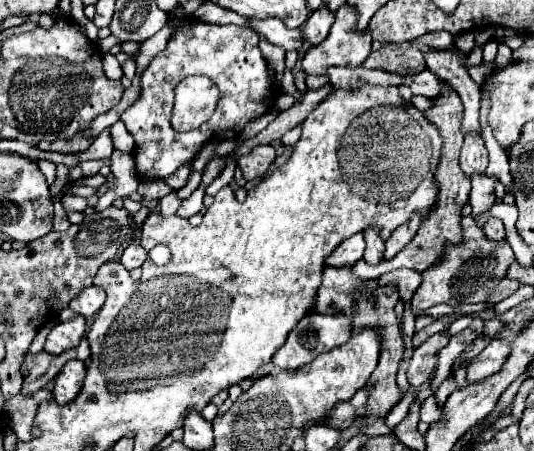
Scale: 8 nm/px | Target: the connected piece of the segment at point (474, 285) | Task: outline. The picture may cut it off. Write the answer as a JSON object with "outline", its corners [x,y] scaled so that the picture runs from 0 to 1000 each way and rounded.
{"outline":[[[882,479],[867,483],[867,541],[860,545],[837,545],[833,572],[792,603],[792,625],[777,643],[770,665],[770,687],[777,701],[788,701],[800,683],[818,674],[841,674],[841,678],[867,678],[867,674],[893,674],[908,670],[919,639],[946,616],[949,594],[961,585],[964,568],[949,537],[923,537],[908,523],[908,514],[890,497]]]}

